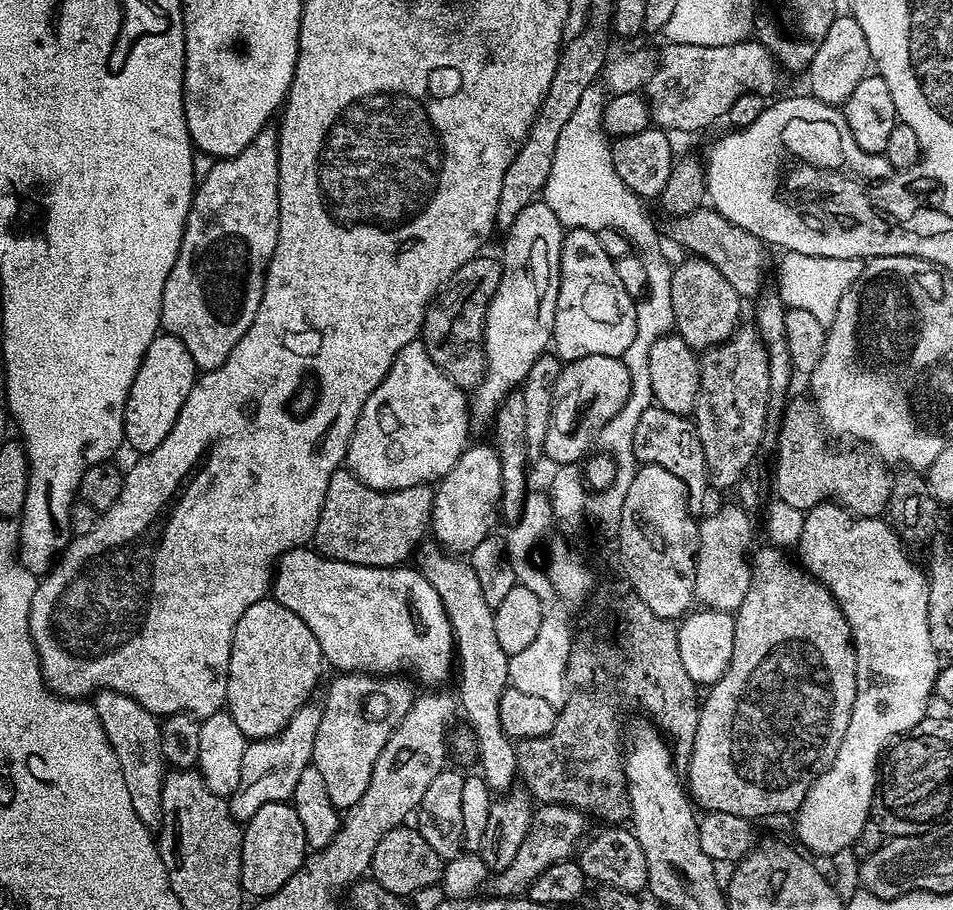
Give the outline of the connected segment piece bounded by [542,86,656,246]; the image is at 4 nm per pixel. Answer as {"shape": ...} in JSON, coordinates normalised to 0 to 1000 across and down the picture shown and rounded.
{"shape":[[[622,95],[611,102],[598,134],[586,147],[581,182],[571,201],[569,219],[586,235],[593,252],[614,251],[629,257],[634,251],[647,251],[664,269],[680,270],[688,264],[688,251],[676,230],[677,221],[666,215],[644,187],[639,151],[634,143],[636,101]]]}

